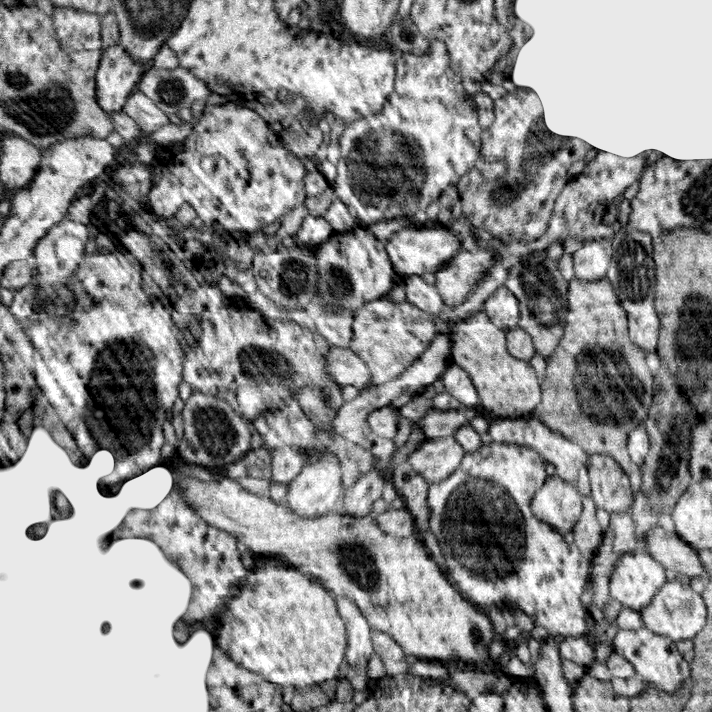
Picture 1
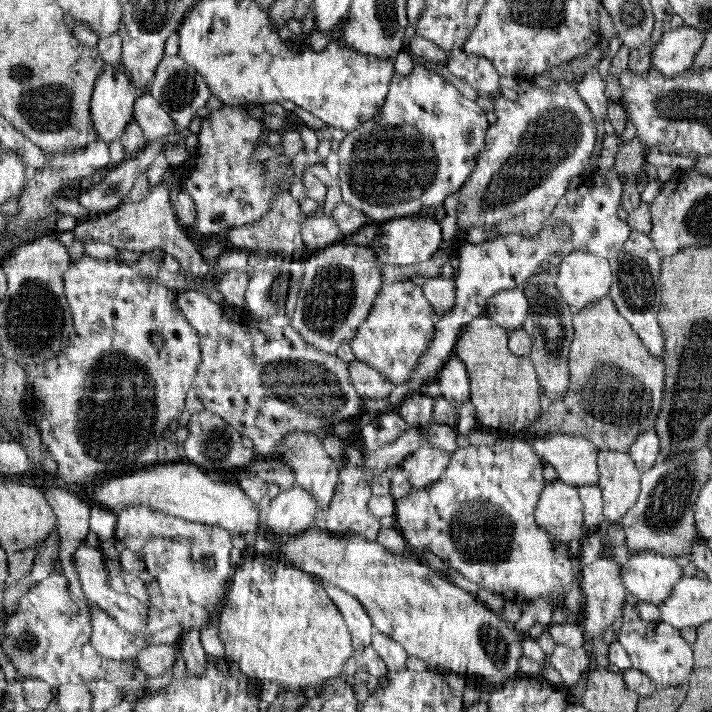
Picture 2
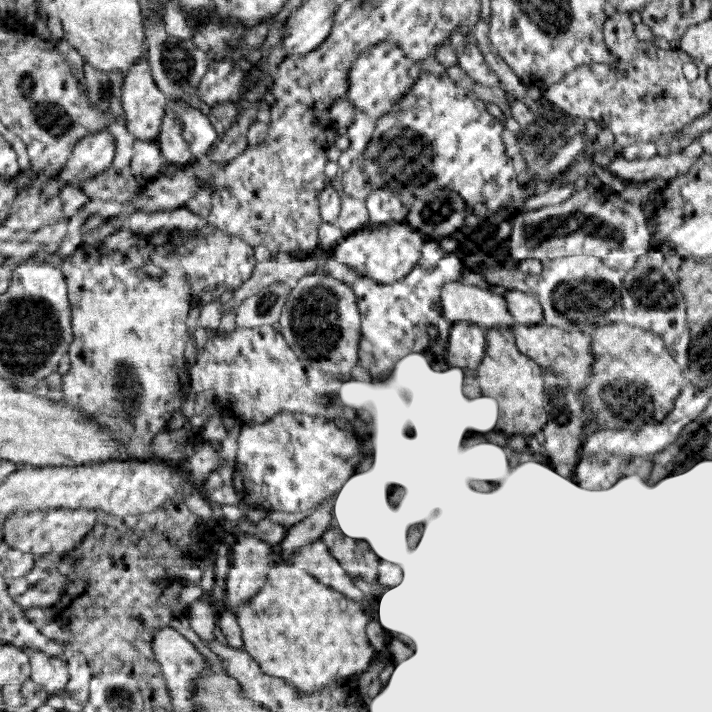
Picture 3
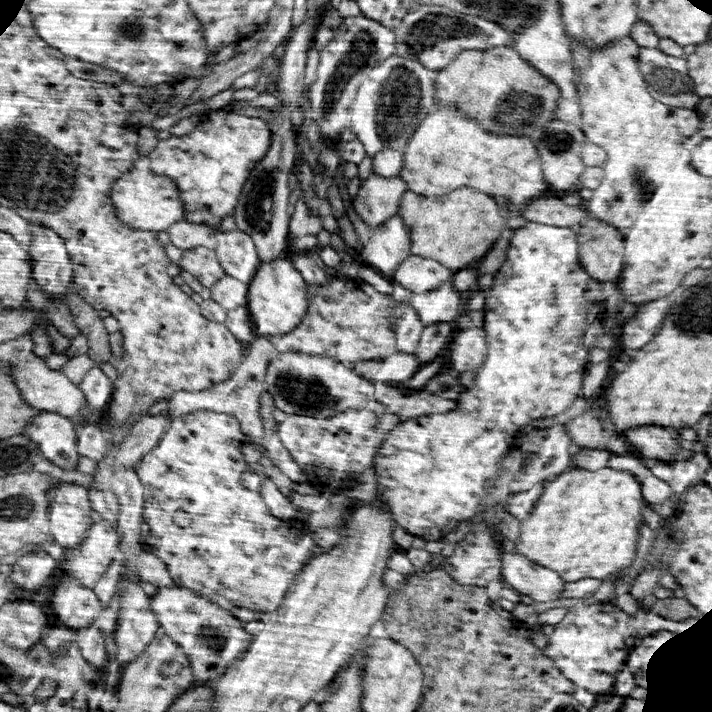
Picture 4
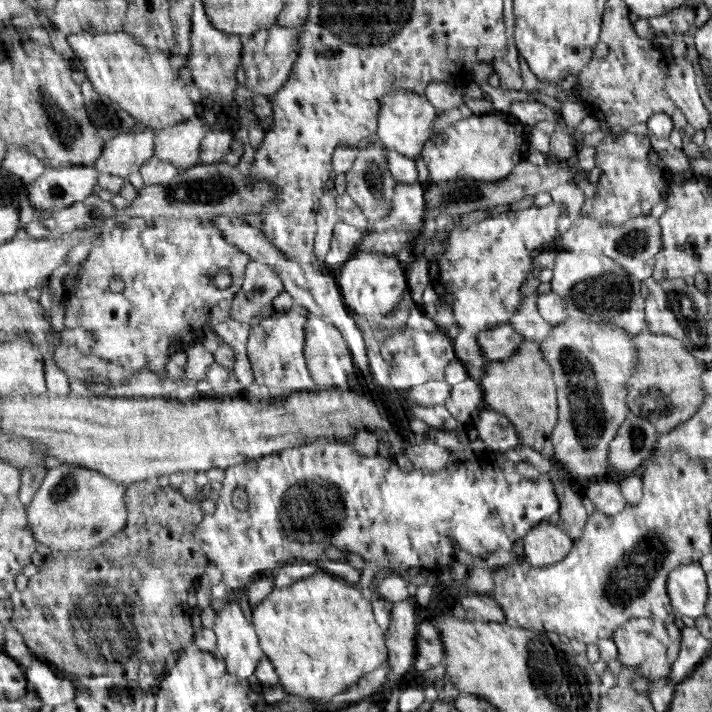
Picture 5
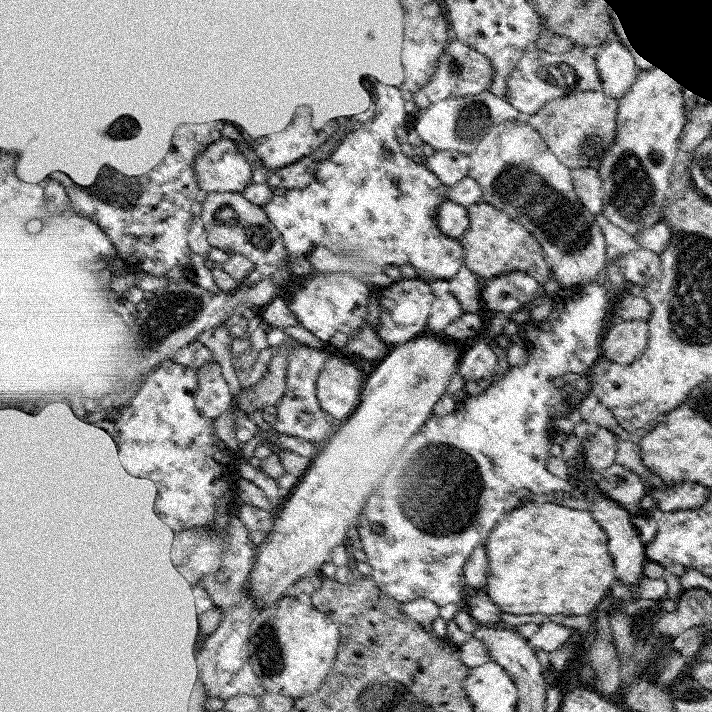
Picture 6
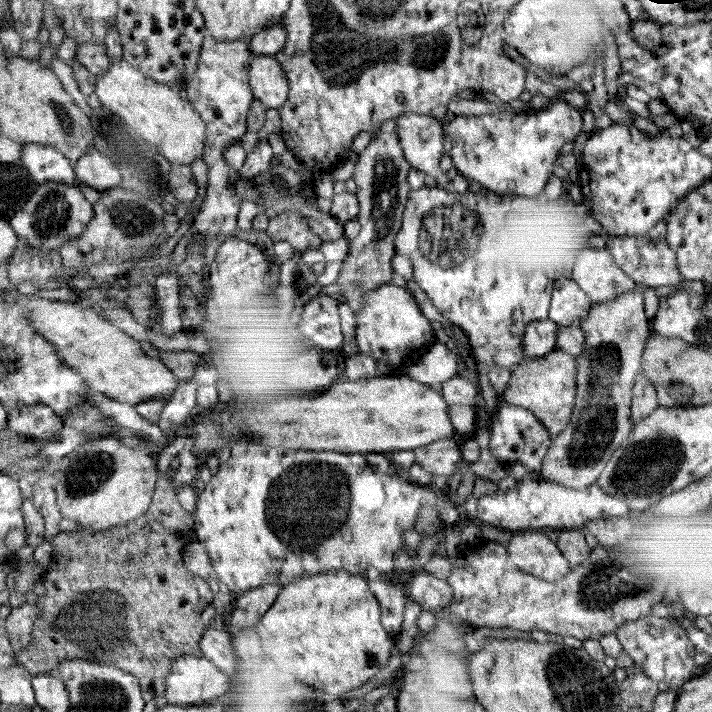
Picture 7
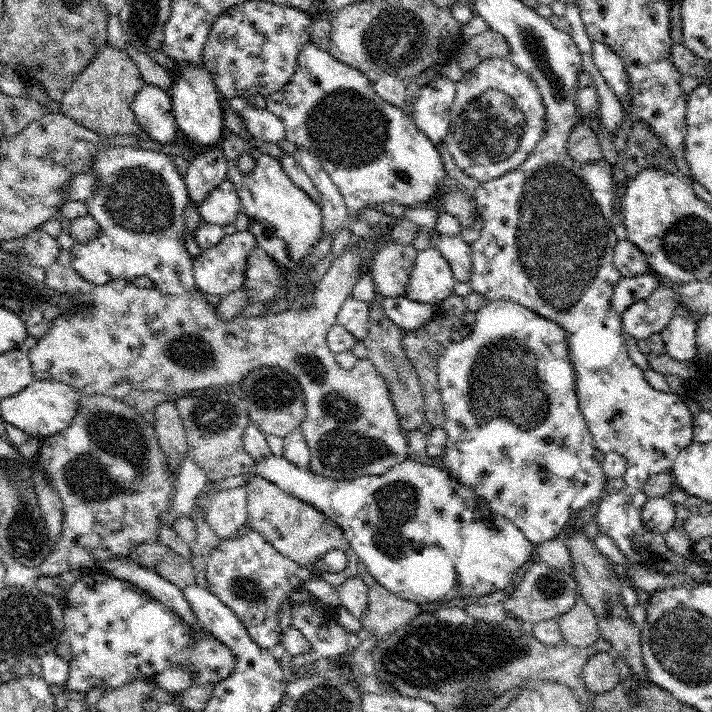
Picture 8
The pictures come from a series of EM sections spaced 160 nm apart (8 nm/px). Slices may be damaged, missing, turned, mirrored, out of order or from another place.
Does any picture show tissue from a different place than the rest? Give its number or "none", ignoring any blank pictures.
8

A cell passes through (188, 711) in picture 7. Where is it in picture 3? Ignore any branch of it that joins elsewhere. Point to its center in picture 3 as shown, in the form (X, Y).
(253, 559)

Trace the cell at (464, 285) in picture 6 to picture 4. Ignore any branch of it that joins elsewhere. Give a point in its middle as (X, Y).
(443, 303)

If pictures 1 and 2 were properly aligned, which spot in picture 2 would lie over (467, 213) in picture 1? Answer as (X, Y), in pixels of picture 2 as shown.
(468, 203)

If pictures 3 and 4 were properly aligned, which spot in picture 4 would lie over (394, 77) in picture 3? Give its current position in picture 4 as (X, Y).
(124, 189)

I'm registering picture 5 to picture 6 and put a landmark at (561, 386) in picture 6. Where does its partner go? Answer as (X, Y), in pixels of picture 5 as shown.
(467, 531)

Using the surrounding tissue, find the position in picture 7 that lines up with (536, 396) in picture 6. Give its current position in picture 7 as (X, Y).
(443, 519)

